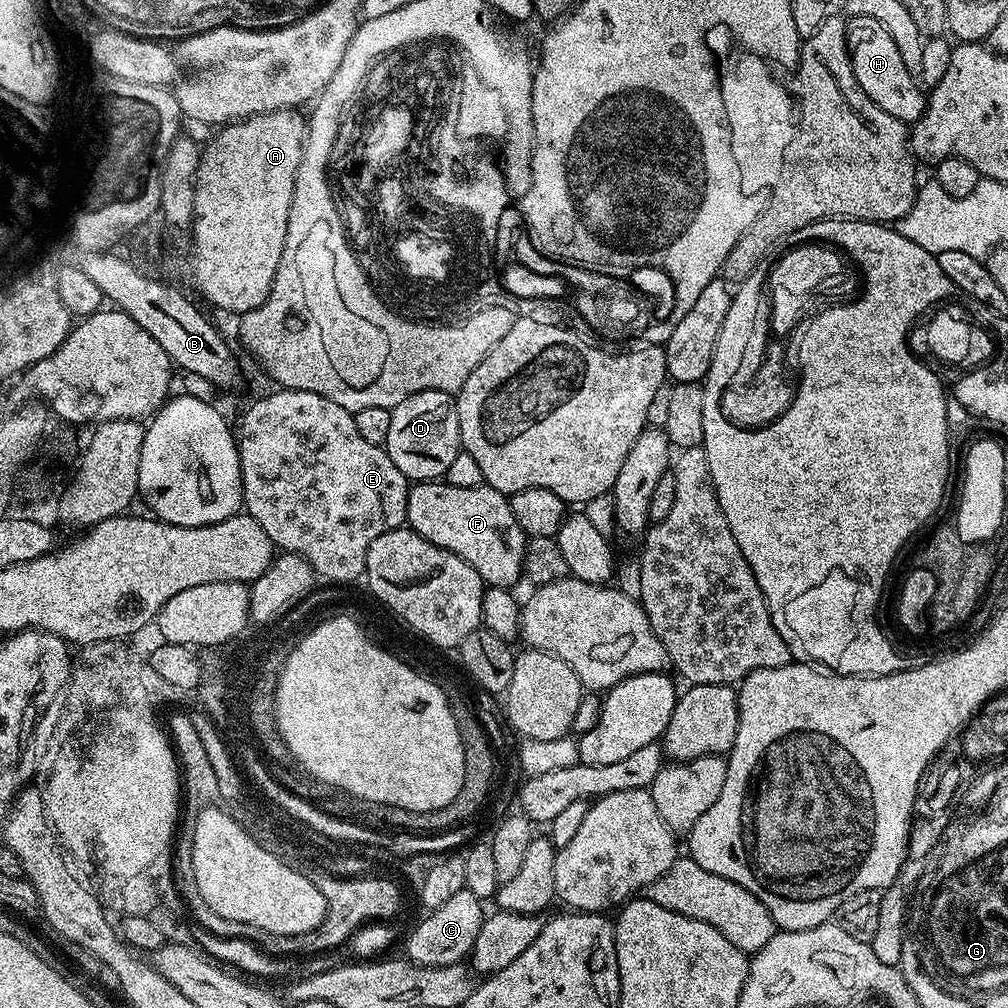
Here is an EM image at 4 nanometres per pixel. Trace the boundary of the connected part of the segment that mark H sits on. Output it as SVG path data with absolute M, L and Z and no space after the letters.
M875 14L853 15L851 19L852 21L847 21L844 37L848 47L848 61L854 70L858 86L862 86L866 98L870 98L874 106L886 110L890 118L898 118L905 126L915 124L924 113L926 92L914 79L914 74L906 70L906 53L892 37L891 30Z

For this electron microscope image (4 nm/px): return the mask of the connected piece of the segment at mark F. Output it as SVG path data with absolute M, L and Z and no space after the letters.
M416 482L408 489L406 524L434 546L458 554L484 580L489 588L511 589L524 575L524 554L529 537L525 536L518 518L514 518L509 497L487 486L462 490L443 482Z

